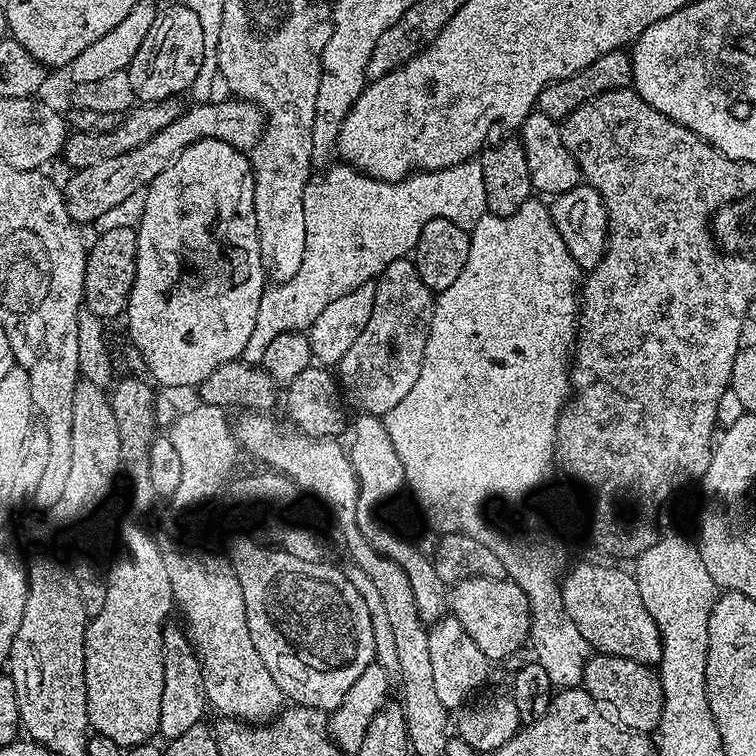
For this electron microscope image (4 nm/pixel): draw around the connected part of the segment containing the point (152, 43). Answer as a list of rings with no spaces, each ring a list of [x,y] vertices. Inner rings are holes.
[[[176,2],[173,8],[159,13],[152,29],[146,34],[138,54],[128,63],[126,69],[130,84],[134,86],[137,101],[151,102],[165,100],[170,96],[187,93],[202,70],[204,61],[204,42],[202,25],[198,14],[182,2]]]

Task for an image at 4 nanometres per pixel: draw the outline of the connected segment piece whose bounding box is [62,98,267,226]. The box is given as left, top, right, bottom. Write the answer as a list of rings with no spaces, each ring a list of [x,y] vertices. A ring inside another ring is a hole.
[[[239,98],[228,100],[211,100],[203,104],[191,105],[184,113],[175,119],[166,129],[152,135],[148,142],[136,146],[115,158],[104,159],[94,166],[77,168],[71,173],[68,185],[63,185],[62,191],[66,210],[77,226],[92,224],[103,218],[107,212],[115,210],[119,204],[124,204],[132,195],[143,193],[148,185],[166,170],[166,166],[174,162],[196,141],[216,140],[226,142],[243,152],[256,148],[264,136],[267,120],[263,110],[257,104]]]

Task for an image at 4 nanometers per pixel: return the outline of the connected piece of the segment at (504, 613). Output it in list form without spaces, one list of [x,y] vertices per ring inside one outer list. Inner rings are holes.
[[[472,576],[461,580],[451,589],[450,612],[474,642],[478,642],[478,650],[482,650],[490,662],[514,655],[530,636],[532,611],[528,608],[528,599],[519,586],[507,578]]]

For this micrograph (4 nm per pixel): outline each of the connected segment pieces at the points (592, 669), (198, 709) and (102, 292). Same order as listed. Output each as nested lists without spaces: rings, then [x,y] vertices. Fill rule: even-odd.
[[[596,654],[589,659],[583,687],[605,705],[613,704],[617,712],[615,715],[623,727],[645,734],[659,729],[664,714],[664,686],[655,667],[621,656]]]
[[[172,622],[165,623],[162,634],[162,718],[159,735],[169,741],[178,738],[178,734],[186,734],[190,726],[205,719],[204,708],[206,697],[200,657],[192,649],[192,641],[183,627],[175,628]]]
[[[108,228],[96,241],[91,241],[87,249],[88,261],[84,271],[84,303],[87,315],[97,316],[99,320],[111,322],[115,316],[123,317],[128,307],[130,290],[134,286],[134,274],[136,273],[137,260],[137,234],[136,228]]]

